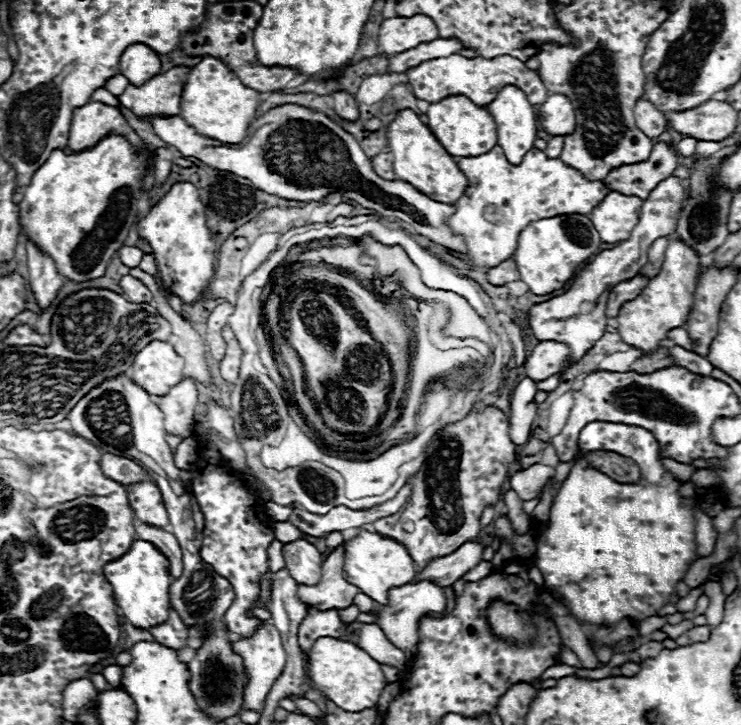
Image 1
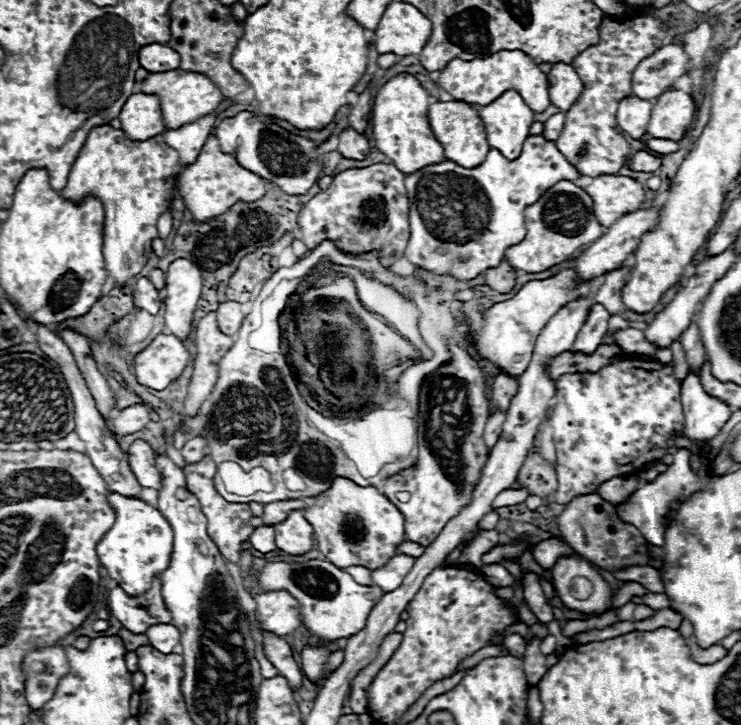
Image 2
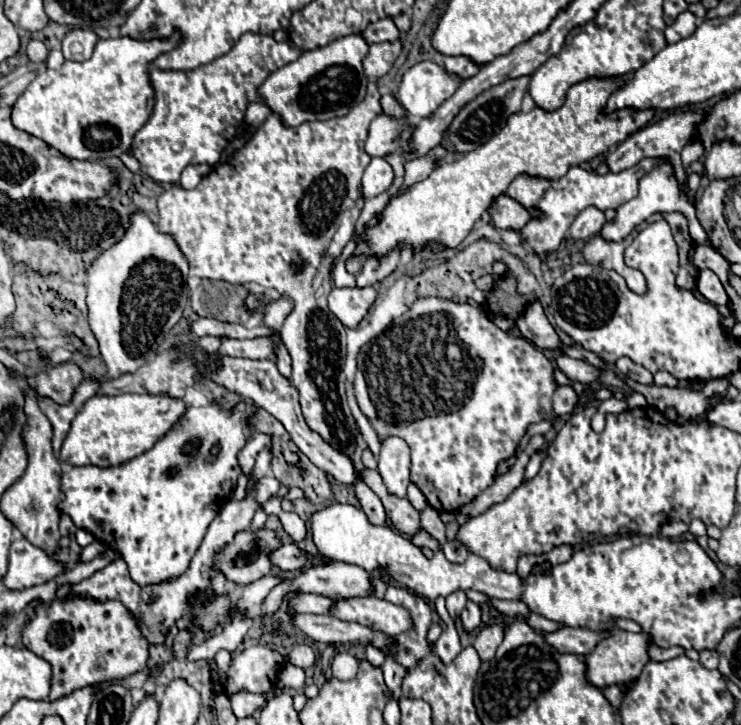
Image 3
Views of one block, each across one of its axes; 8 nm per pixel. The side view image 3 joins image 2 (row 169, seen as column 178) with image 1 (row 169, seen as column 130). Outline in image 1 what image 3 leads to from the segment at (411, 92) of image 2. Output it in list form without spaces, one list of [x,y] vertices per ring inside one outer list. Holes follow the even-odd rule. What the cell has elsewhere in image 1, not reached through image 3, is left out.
[[[406,108],[396,114],[396,118],[386,128],[386,140],[388,152],[392,152],[394,156],[394,172],[398,180],[412,184],[416,190],[424,192],[436,202],[454,204],[462,196],[468,186],[466,176],[460,172],[456,160],[442,148],[432,130],[420,120],[414,110]]]

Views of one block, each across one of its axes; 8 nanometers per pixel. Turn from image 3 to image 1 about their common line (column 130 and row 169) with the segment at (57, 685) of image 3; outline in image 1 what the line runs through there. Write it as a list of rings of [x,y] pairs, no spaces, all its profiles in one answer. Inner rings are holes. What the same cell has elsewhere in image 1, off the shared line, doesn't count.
[[[658,142],[652,148],[652,154],[648,160],[638,164],[626,164],[620,168],[614,168],[606,176],[606,184],[610,190],[622,192],[626,196],[638,196],[642,200],[648,198],[648,194],[678,166],[678,154],[672,148],[672,144]]]

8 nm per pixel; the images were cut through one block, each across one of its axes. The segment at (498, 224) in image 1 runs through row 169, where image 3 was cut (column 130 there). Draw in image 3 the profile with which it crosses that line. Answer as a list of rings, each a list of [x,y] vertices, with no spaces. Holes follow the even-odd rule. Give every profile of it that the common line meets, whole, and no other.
[[[242,402],[238,404],[234,410],[232,410],[232,416],[224,416],[222,408],[218,404],[210,404],[206,408],[194,408],[190,406],[188,412],[178,420],[178,424],[174,424],[174,428],[154,444],[154,448],[150,448],[148,452],[124,462],[124,464],[118,464],[118,466],[108,466],[108,468],[98,468],[98,466],[72,466],[68,472],[62,474],[62,492],[64,492],[64,500],[60,502],[60,512],[68,514],[74,522],[76,528],[84,528],[88,532],[94,534],[96,540],[100,540],[106,548],[112,548],[116,552],[120,552],[120,556],[126,560],[128,568],[130,568],[130,576],[134,582],[138,582],[140,586],[146,586],[146,584],[158,584],[158,582],[164,582],[168,578],[174,578],[174,576],[180,576],[188,570],[190,566],[190,560],[192,556],[196,554],[210,522],[216,518],[218,510],[232,498],[232,490],[234,490],[234,484],[236,484],[236,478],[240,476],[240,466],[238,466],[238,460],[236,460],[236,454],[238,450],[246,444],[248,436],[244,434],[244,426],[248,426],[248,416],[254,414],[254,404],[252,402]],[[218,444],[220,446],[220,454],[216,458],[210,456],[210,448]]]

